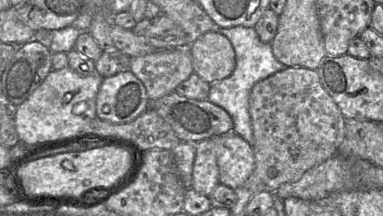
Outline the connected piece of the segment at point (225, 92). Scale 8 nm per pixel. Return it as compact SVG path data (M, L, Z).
M254 27L219 28L218 32L231 42L235 51L236 67L229 77L210 84L208 100L227 111L233 120L233 132L253 147L254 136L249 112L251 90L257 82L285 69L286 66L275 58L271 44L260 40Z

